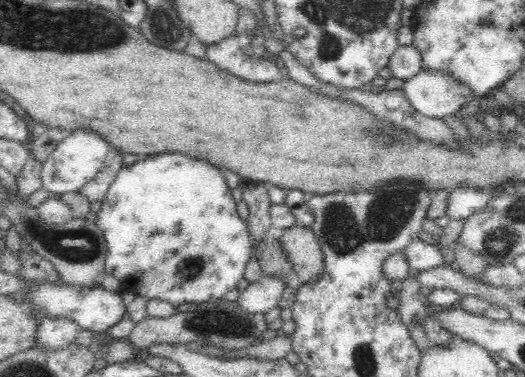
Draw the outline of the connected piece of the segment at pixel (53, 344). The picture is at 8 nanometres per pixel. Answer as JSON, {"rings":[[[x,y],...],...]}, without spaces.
{"rings":[[[46,317],[39,321],[35,343],[56,350],[75,342],[80,330],[77,322],[73,322],[71,318]]]}

